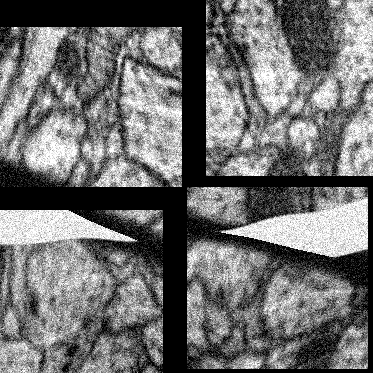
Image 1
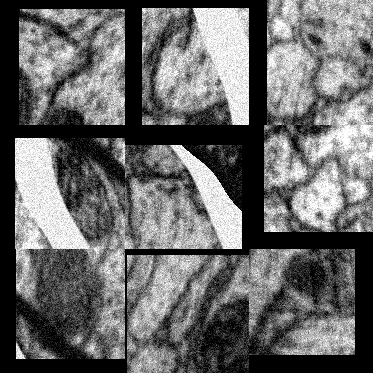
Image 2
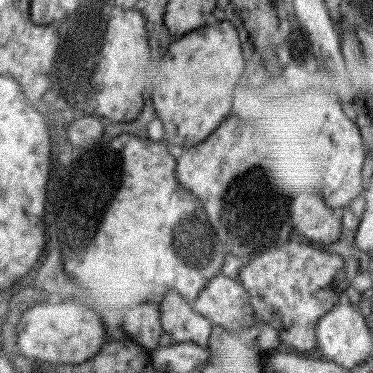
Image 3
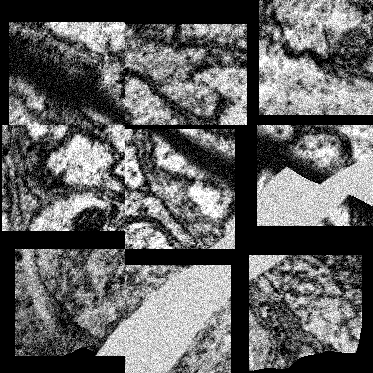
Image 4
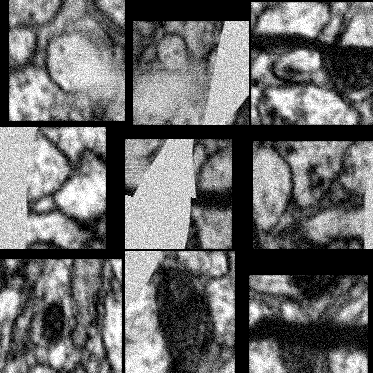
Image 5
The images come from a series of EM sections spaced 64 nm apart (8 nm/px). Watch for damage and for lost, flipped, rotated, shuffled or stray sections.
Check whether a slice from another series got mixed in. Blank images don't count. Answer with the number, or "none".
4

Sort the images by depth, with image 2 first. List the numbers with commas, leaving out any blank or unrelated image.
2, 1, 3, 5

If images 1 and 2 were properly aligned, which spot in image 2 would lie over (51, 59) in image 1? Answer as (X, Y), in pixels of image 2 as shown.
(282, 281)

